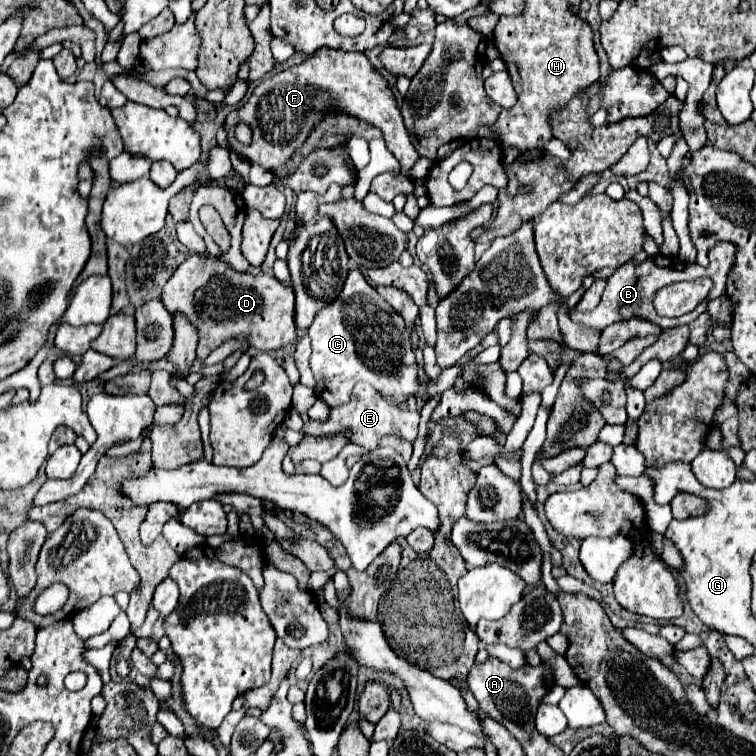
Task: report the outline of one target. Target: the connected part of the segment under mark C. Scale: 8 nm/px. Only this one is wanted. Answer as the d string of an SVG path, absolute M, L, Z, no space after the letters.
M352 270L346 278L342 294L334 304L326 306L308 330L312 338L310 368L316 378L316 396L330 406L350 400L356 382L370 382L384 398L404 406L408 396L418 388L416 360L410 348L410 332L400 314L366 282L360 270Z

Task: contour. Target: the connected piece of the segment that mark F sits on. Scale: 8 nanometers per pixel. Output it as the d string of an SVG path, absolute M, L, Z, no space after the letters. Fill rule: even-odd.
M324 48L318 50L318 54L312 54L306 62L264 78L254 88L250 100L226 116L224 126L228 132L228 142L238 154L256 164L262 164L268 170L274 170L282 166L296 148L302 146L314 124L320 122L324 118L324 112L330 108L342 108L344 112L350 112L352 116L380 128L386 146L400 162L402 172L412 170L418 160L418 152L410 142L410 134L402 122L394 94L362 52ZM240 122L250 124L252 128L252 142L248 146L244 146L234 136L234 126Z

